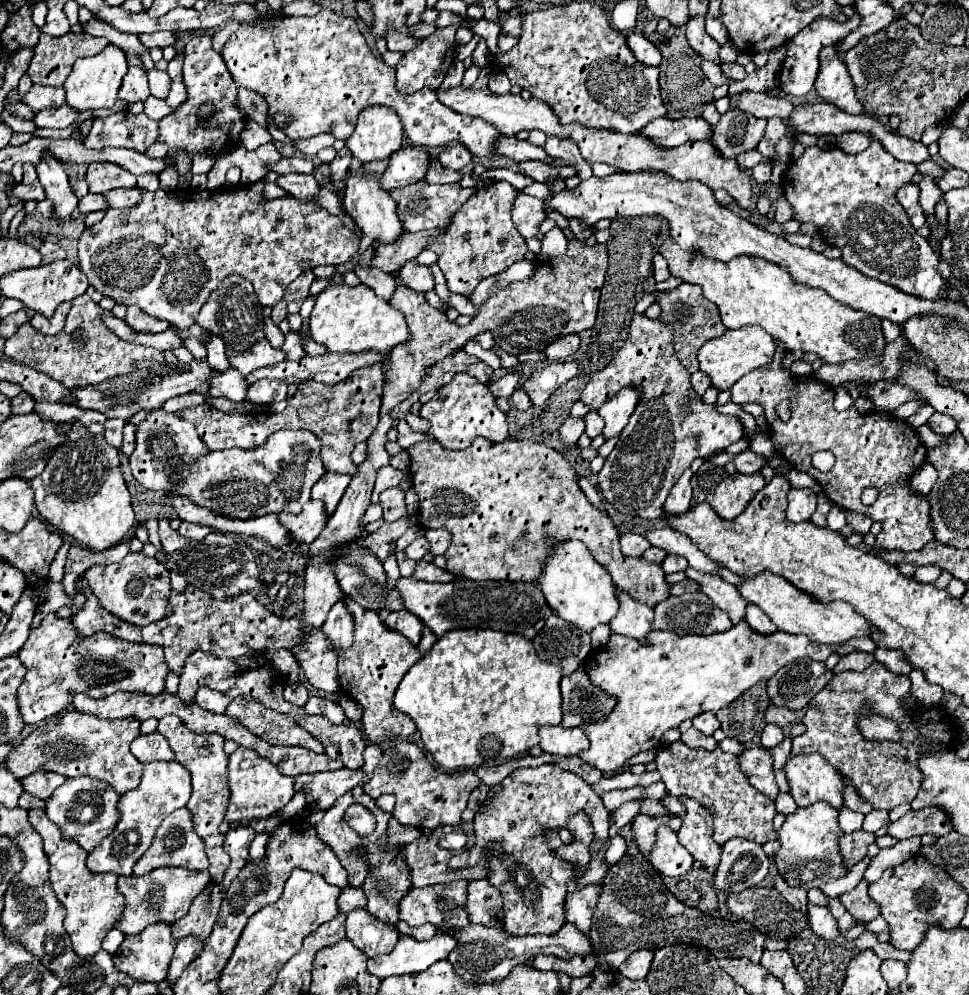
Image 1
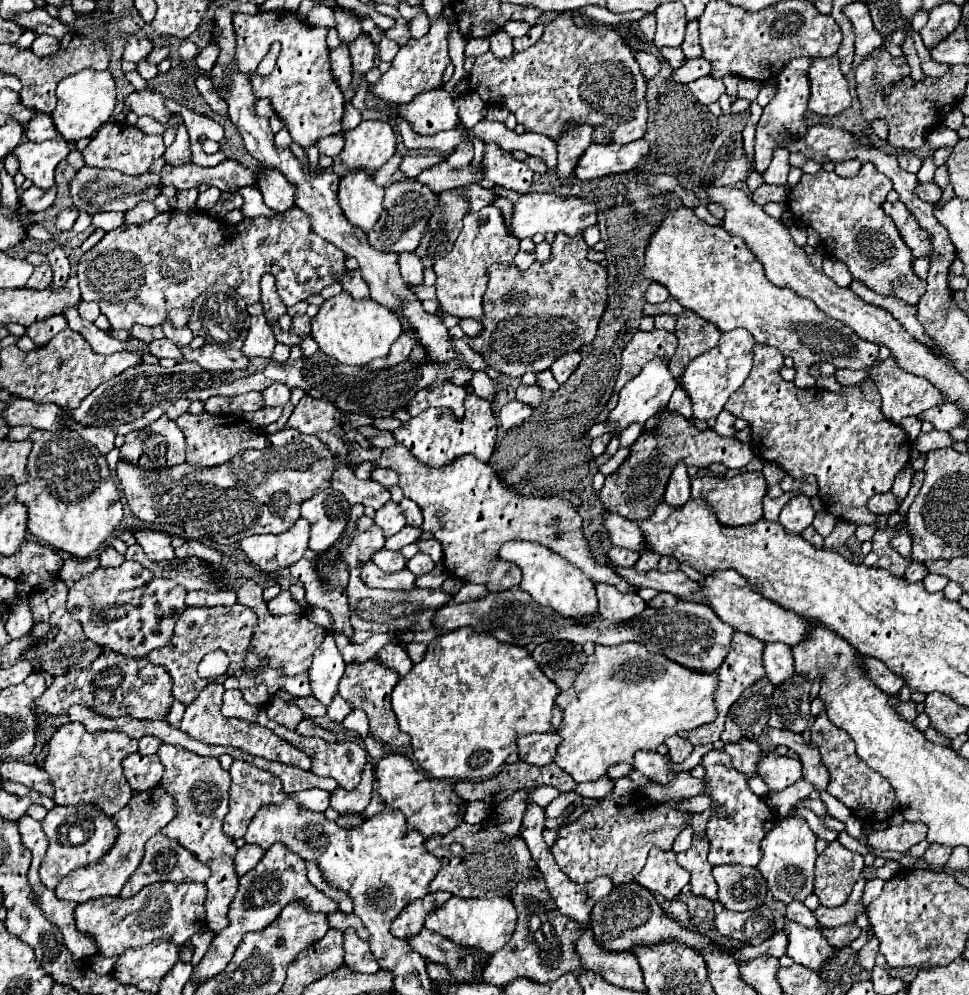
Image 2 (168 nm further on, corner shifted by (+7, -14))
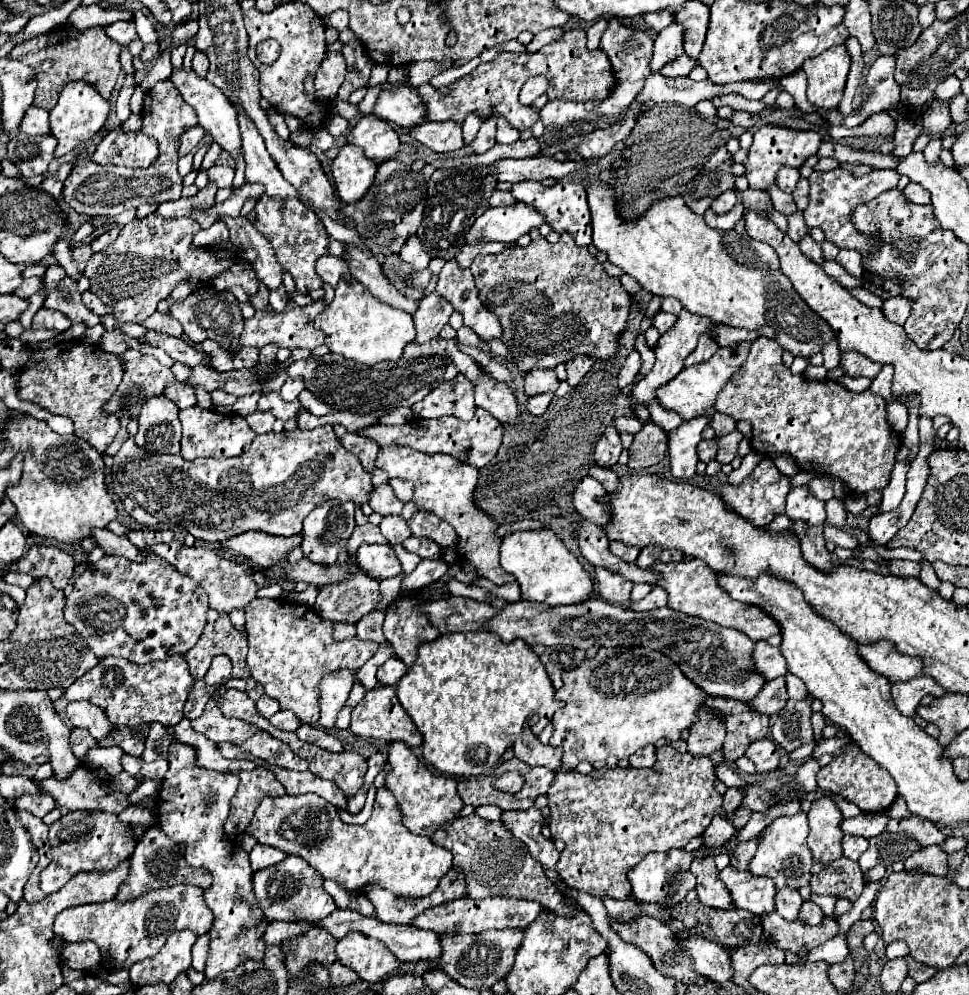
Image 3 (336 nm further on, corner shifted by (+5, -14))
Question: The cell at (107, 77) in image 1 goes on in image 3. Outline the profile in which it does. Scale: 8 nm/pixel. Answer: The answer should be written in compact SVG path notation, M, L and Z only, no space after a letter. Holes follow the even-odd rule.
M82 81L68 83L62 89L56 107L50 111L50 133L58 139L54 157L58 159L58 157L70 153L72 149L76 149L78 145L82 145L84 141L92 139L102 129L108 113L110 113L110 103L104 101L92 85L82 83Z

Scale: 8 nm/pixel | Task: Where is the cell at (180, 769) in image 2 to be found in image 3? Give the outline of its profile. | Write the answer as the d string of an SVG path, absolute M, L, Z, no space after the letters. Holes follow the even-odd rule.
M174 743L168 751L168 761L170 761L170 769L166 771L164 779L162 779L162 787L158 793L158 801L156 801L156 811L158 811L158 821L162 831L174 841L174 843L186 843L186 853L184 859L190 867L200 867L212 873L212 887L208 891L204 891L204 899L206 905L212 909L214 913L214 927L208 933L210 935L210 955L206 961L206 971L204 975L208 979L216 979L220 973L230 971L238 965L242 965L244 961L252 959L252 961L262 961L264 959L264 941L262 935L266 931L268 921L264 919L262 911L258 909L258 903L254 899L252 893L252 867L250 867L250 859L248 853L244 849L236 849L234 843L224 841L224 831L222 825L228 817L230 811L230 799L236 793L238 787L238 775L232 773L218 773L218 771L208 771L208 769L200 769L196 767L196 753L190 745L182 745L182 743Z

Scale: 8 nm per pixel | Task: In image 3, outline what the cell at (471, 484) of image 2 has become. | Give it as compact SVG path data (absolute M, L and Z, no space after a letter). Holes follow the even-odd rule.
M380 447L376 467L384 469L390 477L398 479L408 479L414 483L414 503L418 505L420 511L428 511L446 523L454 527L458 533L458 557L460 563L472 565L478 573L478 577L486 577L494 585L506 585L514 583L516 579L506 573L500 567L500 537L496 535L498 523L476 509L474 505L474 489L478 483L478 469L472 465L466 465L450 455L424 455L418 451L412 451L408 447Z

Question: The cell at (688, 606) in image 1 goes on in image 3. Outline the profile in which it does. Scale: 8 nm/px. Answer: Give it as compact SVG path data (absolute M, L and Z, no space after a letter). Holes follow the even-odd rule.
M592 597L586 603L566 607L564 605L550 607L546 603L536 601L518 601L506 605L490 623L486 623L486 629L498 633L504 641L522 639L528 647L568 645L574 649L588 649L592 645L630 647L644 643L670 657L684 671L684 675L690 677L692 683L696 683L708 695L732 697L740 701L752 701L768 681L762 673L754 671L752 639L734 629L686 617L678 611L672 611L670 607L636 613L622 605L606 603L600 597Z

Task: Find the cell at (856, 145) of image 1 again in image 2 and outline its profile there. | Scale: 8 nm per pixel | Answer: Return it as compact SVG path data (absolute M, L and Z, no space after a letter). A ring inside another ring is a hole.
M850 159L850 161L838 163L834 171L836 171L840 177L854 177L854 175L860 171L860 167L862 167L862 163L860 163L858 159Z

